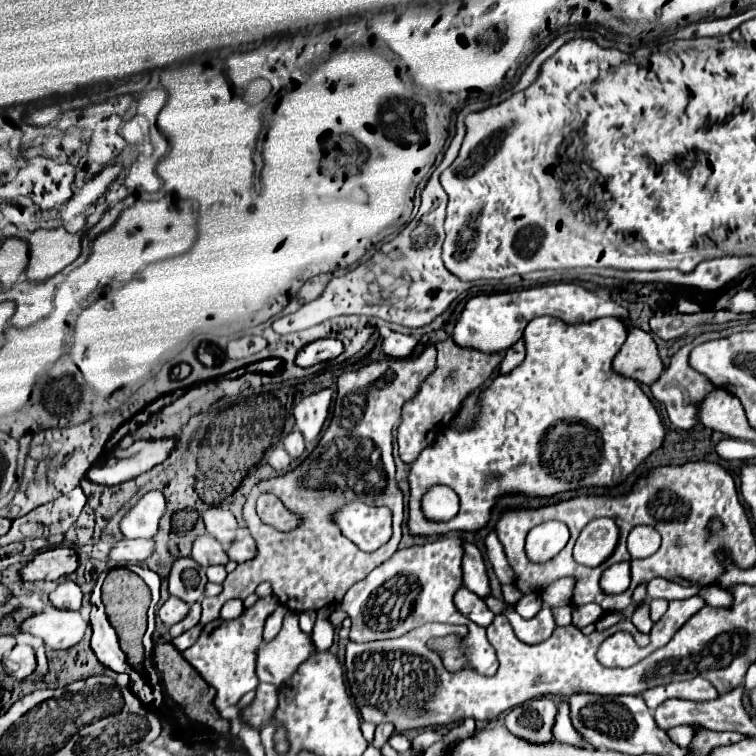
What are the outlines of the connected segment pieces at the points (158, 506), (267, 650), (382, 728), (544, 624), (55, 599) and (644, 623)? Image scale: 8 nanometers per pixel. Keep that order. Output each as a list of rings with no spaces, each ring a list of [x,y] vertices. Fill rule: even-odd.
[[[158,490],[148,492],[122,518],[120,528],[126,538],[154,538],[164,512],[166,512],[166,498]]]
[[[288,612],[278,636],[272,642],[264,642],[256,652],[258,679],[274,686],[284,684],[312,650],[310,636],[298,626],[298,614]]]
[[[380,724],[378,728],[376,728],[376,736],[374,736],[374,746],[376,748],[382,748],[384,744],[388,744],[388,738],[392,736],[392,724]]]
[[[508,604],[508,610],[506,610],[506,618],[510,620],[516,636],[524,642],[524,644],[540,644],[542,640],[550,638],[556,624],[554,624],[554,618],[552,618],[552,612],[548,606],[544,606],[540,610],[540,614],[532,620],[524,620],[522,616],[518,616],[518,612],[514,610],[514,606]]]
[[[62,578],[54,592],[50,592],[50,602],[58,610],[80,610],[82,608],[82,590],[68,578]]]
[[[644,602],[644,604],[640,606],[640,612],[632,612],[630,620],[632,620],[632,624],[634,624],[640,632],[648,634],[650,628],[652,628],[652,620],[650,620],[650,616],[648,616],[648,604]]]

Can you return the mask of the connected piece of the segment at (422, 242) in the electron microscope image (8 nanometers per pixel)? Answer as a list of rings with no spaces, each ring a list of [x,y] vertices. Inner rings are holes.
[[[456,130],[454,138],[448,144],[444,160],[432,172],[428,184],[422,190],[422,204],[420,204],[420,212],[416,214],[416,220],[412,220],[394,240],[384,244],[370,260],[366,260],[364,264],[356,266],[354,270],[350,270],[340,278],[332,278],[318,300],[304,304],[294,314],[278,318],[274,322],[274,330],[278,334],[300,332],[316,324],[322,324],[326,320],[332,320],[336,316],[350,316],[350,314],[376,316],[406,328],[422,328],[428,326],[442,312],[446,312],[448,306],[454,302],[454,298],[458,298],[462,292],[472,288],[472,284],[464,284],[456,280],[456,276],[452,276],[452,272],[444,268],[444,262],[440,258],[442,242],[444,242],[442,224],[446,216],[448,198],[438,178],[444,172],[444,168],[448,168],[454,162],[460,144],[462,144],[462,136],[458,136]]]

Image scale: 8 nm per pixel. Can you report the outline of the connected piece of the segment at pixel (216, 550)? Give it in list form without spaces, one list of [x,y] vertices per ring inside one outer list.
[[[208,534],[200,536],[200,538],[194,542],[192,558],[194,558],[200,566],[204,566],[204,568],[214,566],[214,564],[222,564],[222,566],[228,564],[228,556],[226,556],[226,552],[224,552],[224,546],[222,546],[220,542],[212,540],[212,536],[208,536]]]

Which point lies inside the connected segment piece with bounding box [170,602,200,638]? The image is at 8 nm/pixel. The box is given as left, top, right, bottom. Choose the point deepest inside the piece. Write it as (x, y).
(193, 616)

